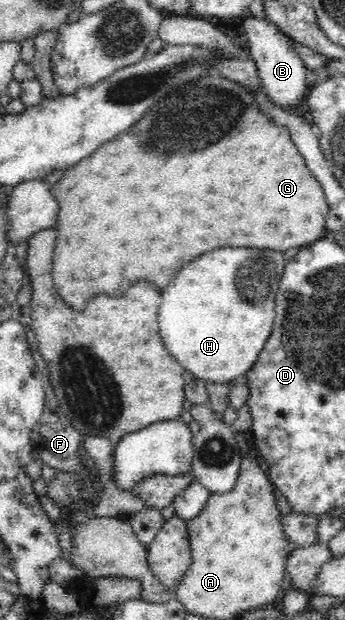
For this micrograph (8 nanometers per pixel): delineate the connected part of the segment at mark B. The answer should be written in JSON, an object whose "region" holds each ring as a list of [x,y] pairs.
{"region":[[[251,16],[243,23],[248,38],[249,57],[256,63],[258,76],[266,97],[277,107],[304,107],[309,84],[305,80],[307,67],[299,53],[294,50],[293,39],[281,31],[267,17]]]}

